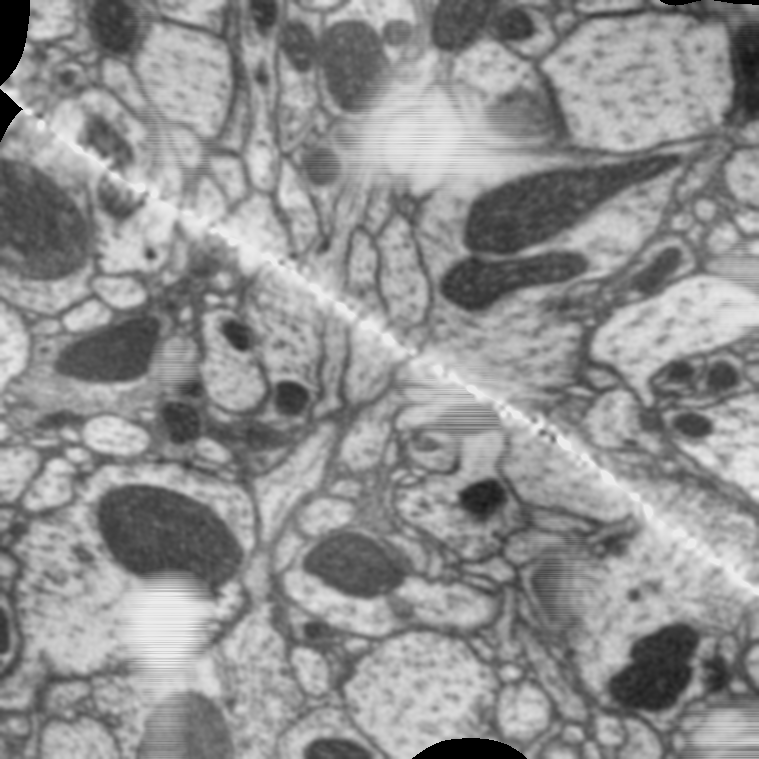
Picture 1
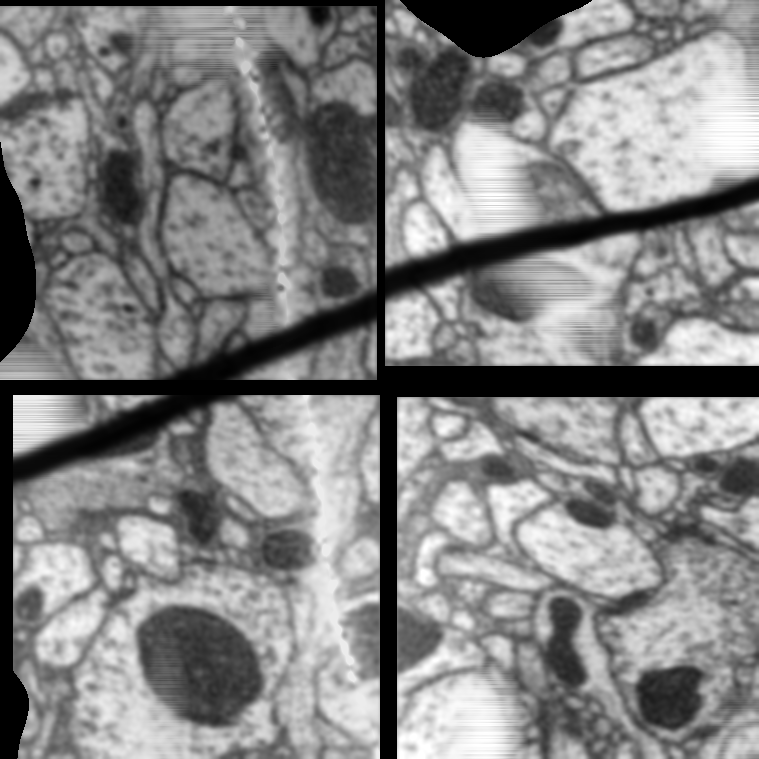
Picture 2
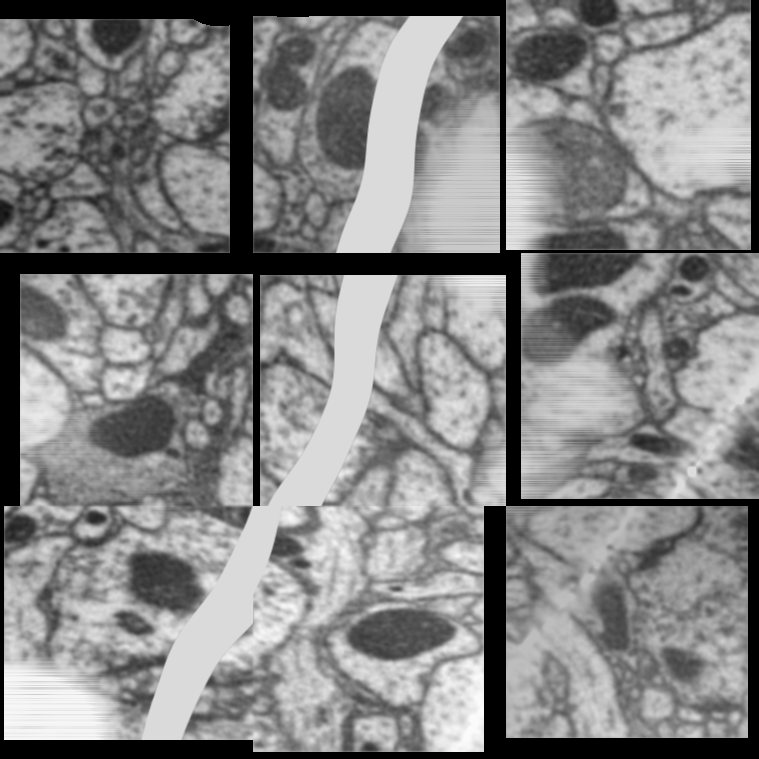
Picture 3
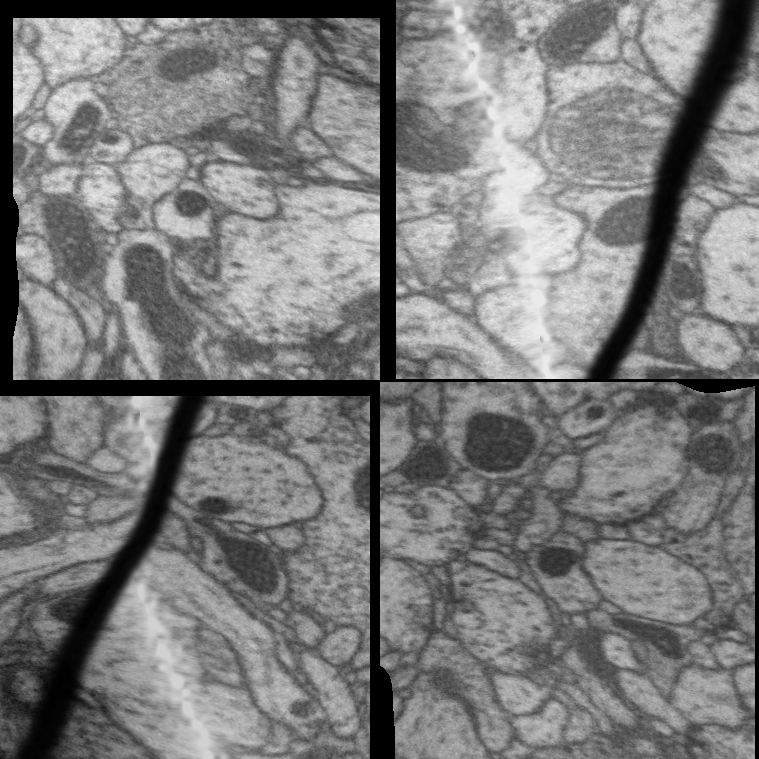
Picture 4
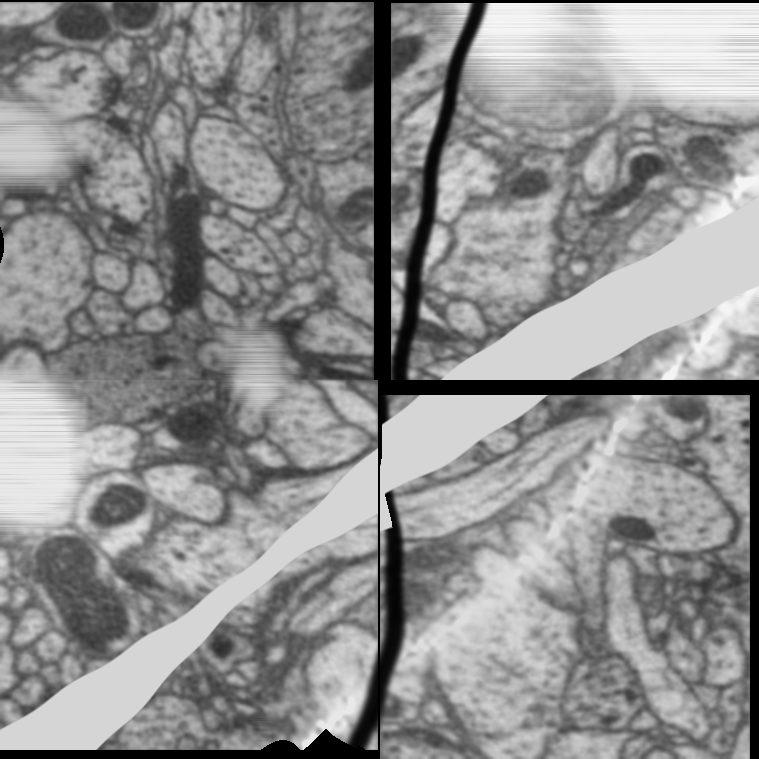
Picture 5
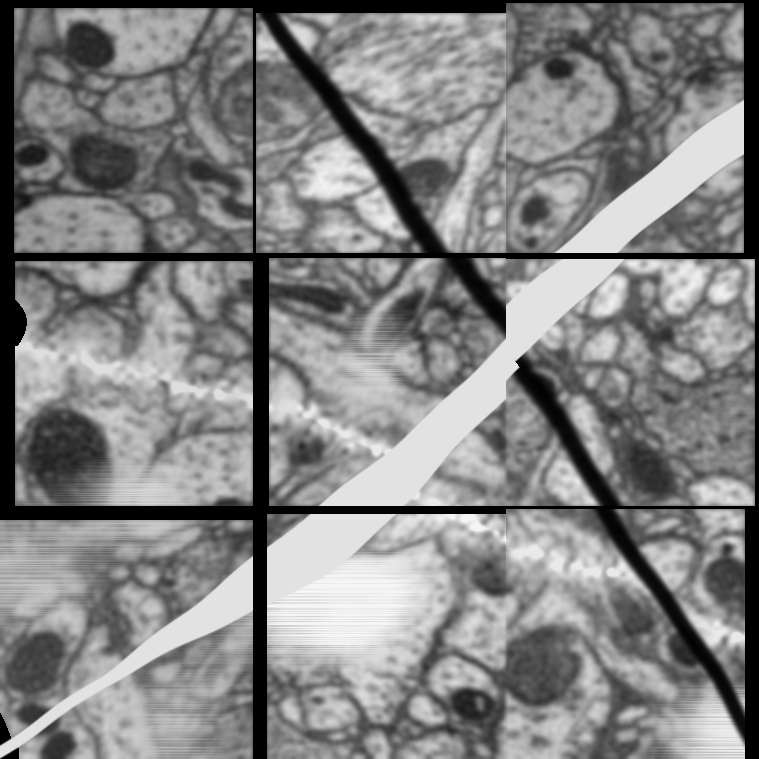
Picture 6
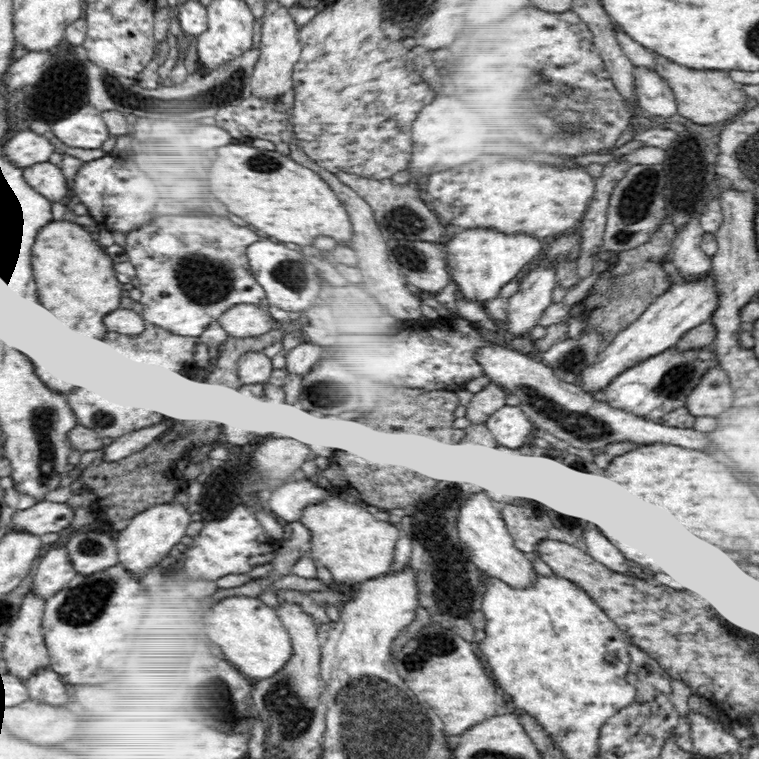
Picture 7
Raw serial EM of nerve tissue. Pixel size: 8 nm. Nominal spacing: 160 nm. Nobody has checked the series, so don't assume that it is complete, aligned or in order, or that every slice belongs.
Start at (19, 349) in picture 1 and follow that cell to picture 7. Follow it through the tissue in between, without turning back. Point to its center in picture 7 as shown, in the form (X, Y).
(78, 284)

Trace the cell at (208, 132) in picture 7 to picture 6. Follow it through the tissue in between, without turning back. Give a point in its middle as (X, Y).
(643, 87)

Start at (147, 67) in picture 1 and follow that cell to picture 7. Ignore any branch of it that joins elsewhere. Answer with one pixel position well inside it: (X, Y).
(281, 198)

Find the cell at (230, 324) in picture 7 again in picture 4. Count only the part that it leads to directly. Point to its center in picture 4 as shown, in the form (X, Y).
(638, 689)

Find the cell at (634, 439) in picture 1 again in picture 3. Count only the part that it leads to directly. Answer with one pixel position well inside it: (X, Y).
(693, 426)

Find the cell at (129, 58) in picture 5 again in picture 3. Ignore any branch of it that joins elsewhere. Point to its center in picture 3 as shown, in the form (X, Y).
(93, 81)

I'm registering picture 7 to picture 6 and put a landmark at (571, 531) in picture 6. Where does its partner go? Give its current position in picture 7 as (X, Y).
(359, 582)

